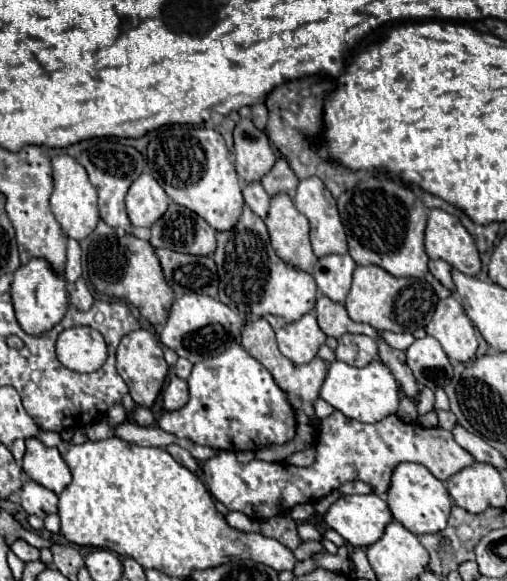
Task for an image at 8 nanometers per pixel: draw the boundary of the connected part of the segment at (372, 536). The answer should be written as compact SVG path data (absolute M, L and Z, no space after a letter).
M343 495L323 515L323 523L335 529L353 547L375 543L391 521L387 503L375 495Z

